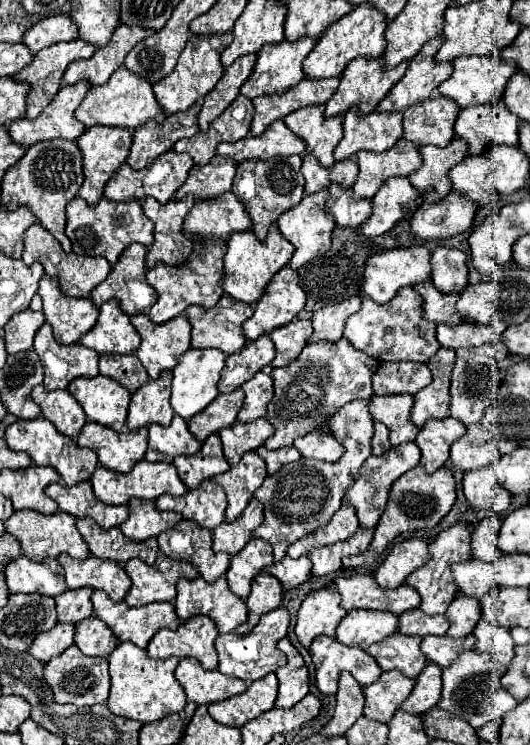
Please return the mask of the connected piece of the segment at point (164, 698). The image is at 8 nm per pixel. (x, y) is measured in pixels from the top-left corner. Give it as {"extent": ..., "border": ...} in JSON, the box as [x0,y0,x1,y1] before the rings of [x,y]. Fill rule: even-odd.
{"extent":[108,641,186,723],"border":[[[120,641],[118,647],[110,653],[110,697],[108,707],[114,715],[122,715],[128,719],[136,719],[140,723],[152,723],[162,719],[168,713],[180,713],[186,705],[186,693],[182,685],[174,677],[174,669],[180,659],[168,657],[168,659],[150,659],[144,649],[136,647],[130,641]]]}

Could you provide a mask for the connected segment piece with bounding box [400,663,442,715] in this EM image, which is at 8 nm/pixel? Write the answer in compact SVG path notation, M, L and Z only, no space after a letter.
M434 663L426 665L424 671L416 677L416 687L412 689L410 697L400 705L400 709L414 715L424 715L432 707L436 707L442 693L440 671L442 669L438 669Z

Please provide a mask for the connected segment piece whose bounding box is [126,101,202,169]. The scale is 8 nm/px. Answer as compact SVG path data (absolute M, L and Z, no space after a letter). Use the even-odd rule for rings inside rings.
M194 103L190 109L168 115L164 119L164 123L154 123L148 121L146 127L138 127L134 131L134 141L130 147L130 155L126 159L126 163L132 169L144 169L148 167L158 155L170 151L174 147L174 143L182 137L192 137L198 133L198 123L196 123L196 115L200 111L202 103Z

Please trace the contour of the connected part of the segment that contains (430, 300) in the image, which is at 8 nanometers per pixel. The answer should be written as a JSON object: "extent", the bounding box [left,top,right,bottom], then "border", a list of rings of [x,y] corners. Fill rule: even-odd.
{"extent":[414,281,462,325],"border":[[[430,281],[422,283],[422,285],[416,285],[414,291],[422,297],[424,305],[422,305],[422,311],[428,321],[434,321],[434,323],[444,323],[444,325],[458,325],[462,323],[462,317],[458,315],[456,311],[456,301],[458,301],[458,293],[440,293]]]}

